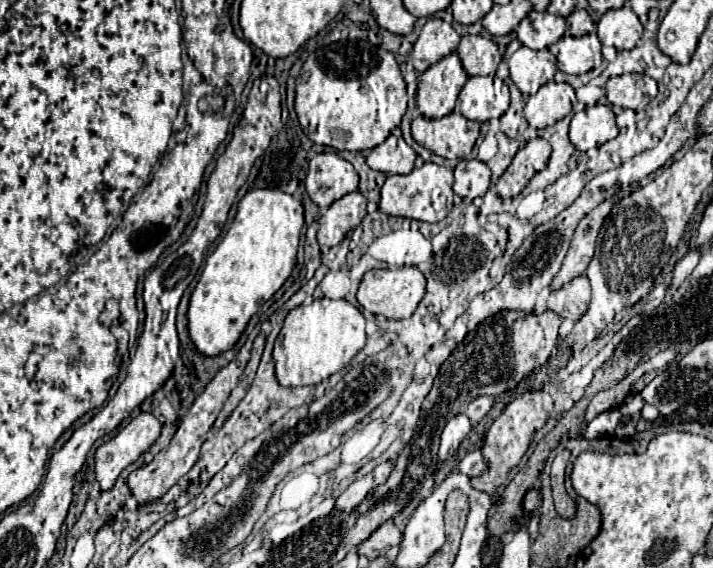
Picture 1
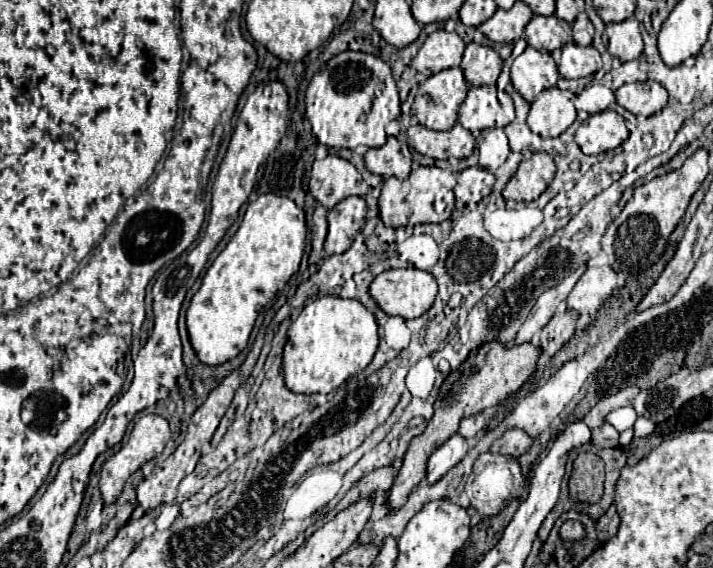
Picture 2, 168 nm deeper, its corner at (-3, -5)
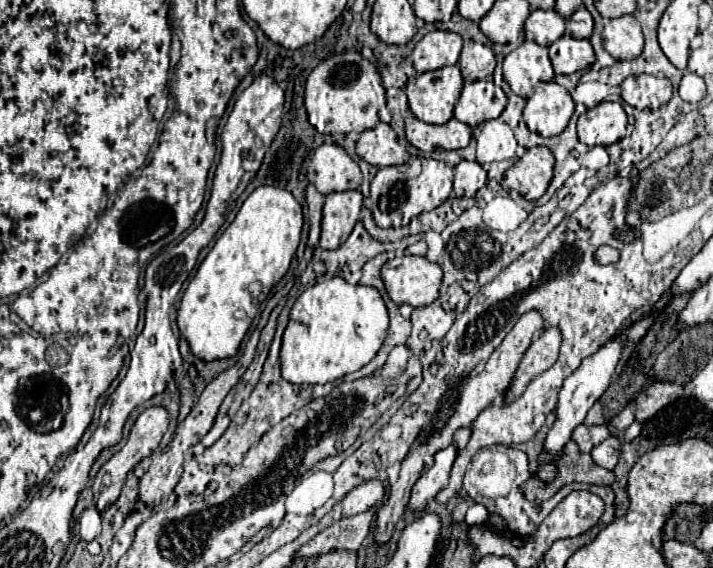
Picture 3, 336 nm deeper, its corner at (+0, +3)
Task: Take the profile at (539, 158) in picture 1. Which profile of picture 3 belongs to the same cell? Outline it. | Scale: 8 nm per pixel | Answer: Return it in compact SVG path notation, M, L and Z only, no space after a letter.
M532 147L504 173L502 187L518 191L528 201L538 201L552 179L554 161L548 147Z

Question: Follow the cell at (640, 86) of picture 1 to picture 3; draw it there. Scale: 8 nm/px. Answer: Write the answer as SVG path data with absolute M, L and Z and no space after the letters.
M634 75L622 81L622 99L636 109L658 109L672 97L672 83L662 75Z

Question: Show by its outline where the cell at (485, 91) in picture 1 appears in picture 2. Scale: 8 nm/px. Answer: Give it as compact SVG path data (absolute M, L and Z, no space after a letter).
M496 84L483 85L479 89L471 87L459 109L459 123L469 131L505 127L514 119L513 100L506 92L501 91L499 99Z

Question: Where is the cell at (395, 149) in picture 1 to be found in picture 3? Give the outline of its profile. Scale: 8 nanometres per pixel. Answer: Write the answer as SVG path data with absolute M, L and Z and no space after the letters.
M378 123L372 129L360 133L356 143L356 153L370 165L402 165L408 161L408 151L398 143L396 131L388 123Z

